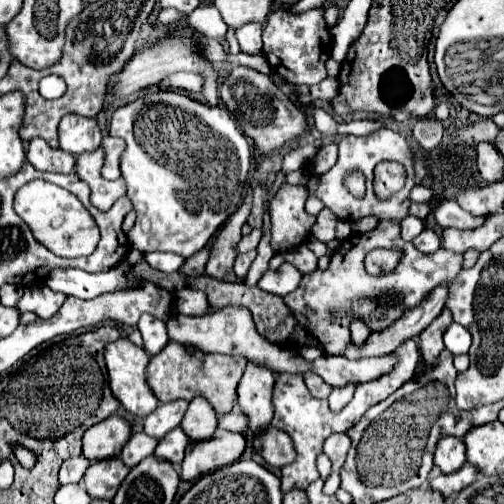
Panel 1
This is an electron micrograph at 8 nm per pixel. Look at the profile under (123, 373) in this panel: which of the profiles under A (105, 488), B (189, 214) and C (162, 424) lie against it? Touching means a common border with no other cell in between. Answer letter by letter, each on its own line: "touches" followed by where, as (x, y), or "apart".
A: apart
B: apart
C: touches (150, 413)

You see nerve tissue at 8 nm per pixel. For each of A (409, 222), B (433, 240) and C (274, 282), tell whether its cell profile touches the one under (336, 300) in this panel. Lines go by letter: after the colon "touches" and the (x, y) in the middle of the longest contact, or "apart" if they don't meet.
A: touches (400, 233)
B: touches (421, 251)
C: touches (295, 288)

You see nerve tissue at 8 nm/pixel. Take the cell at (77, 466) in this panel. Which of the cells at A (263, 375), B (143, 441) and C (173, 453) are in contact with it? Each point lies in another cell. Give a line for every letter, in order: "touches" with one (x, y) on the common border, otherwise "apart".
A: apart
B: apart
C: apart

